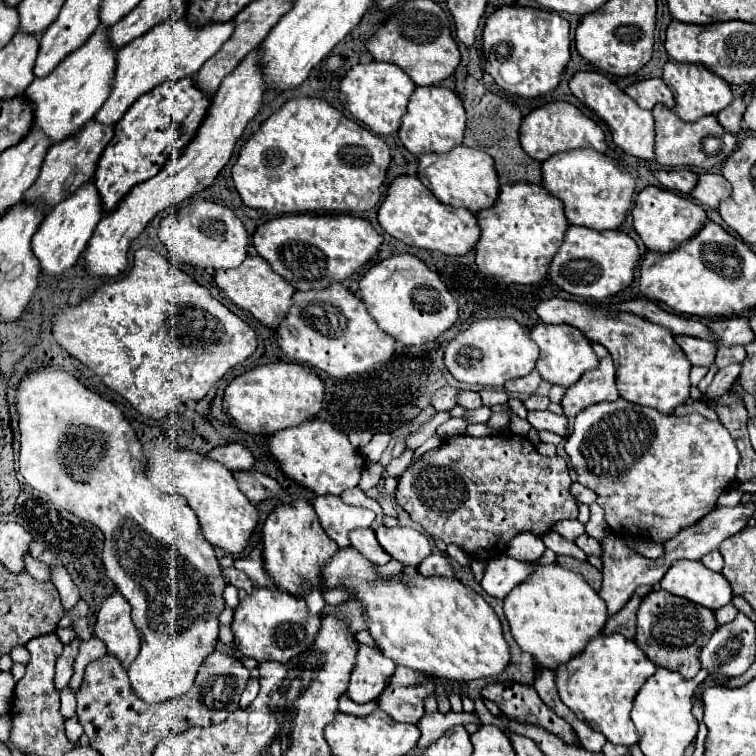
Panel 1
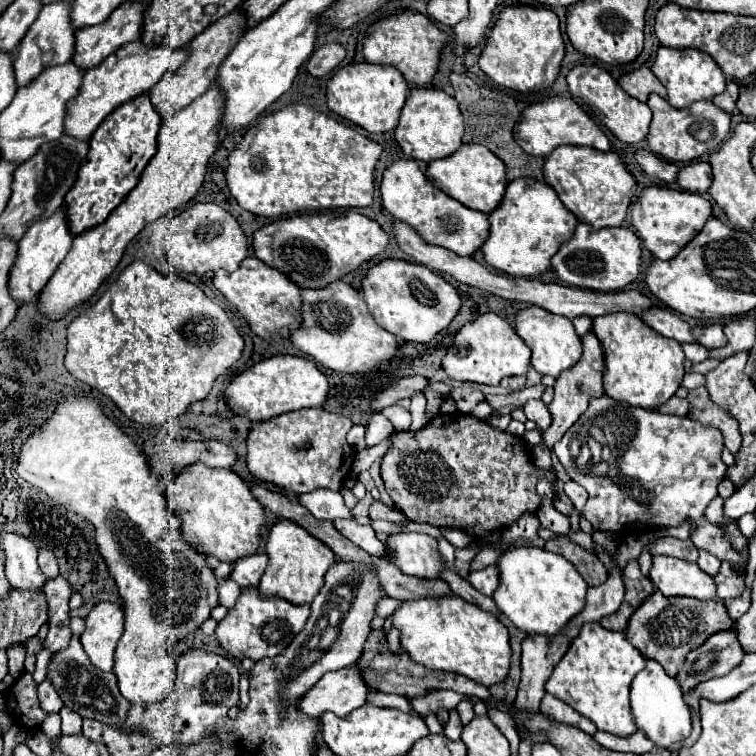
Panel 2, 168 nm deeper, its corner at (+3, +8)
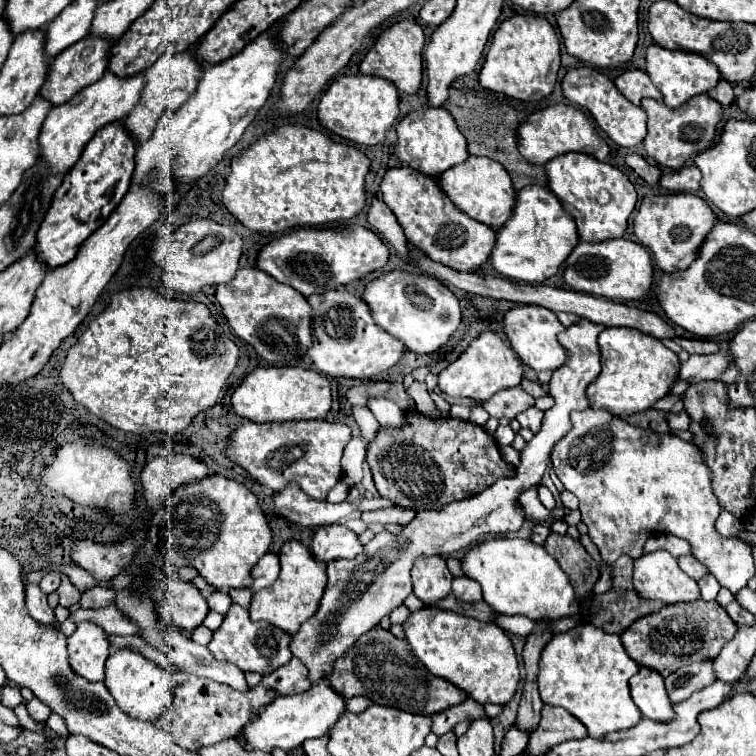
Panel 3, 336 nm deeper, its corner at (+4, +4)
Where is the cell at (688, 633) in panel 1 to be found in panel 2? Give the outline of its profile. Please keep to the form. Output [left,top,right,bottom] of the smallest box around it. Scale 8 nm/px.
[626,591,734,675]

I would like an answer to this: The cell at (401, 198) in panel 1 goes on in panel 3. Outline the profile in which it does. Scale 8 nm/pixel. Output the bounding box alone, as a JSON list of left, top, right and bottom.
[379,167,495,271]

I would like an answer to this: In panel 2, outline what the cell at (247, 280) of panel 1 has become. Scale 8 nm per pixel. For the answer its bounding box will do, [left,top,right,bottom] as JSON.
[214,257,300,341]

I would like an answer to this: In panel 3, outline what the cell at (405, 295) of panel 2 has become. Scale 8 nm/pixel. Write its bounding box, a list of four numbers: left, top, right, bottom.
[363,271,461,355]

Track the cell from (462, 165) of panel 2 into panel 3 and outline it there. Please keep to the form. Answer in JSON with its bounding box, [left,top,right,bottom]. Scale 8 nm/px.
[441,155,515,231]

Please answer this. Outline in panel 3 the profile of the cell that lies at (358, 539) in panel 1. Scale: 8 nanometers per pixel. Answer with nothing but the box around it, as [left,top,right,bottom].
[309,525,363,563]

